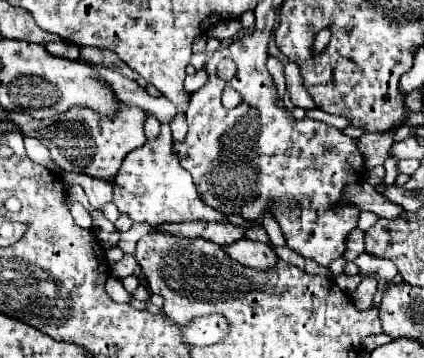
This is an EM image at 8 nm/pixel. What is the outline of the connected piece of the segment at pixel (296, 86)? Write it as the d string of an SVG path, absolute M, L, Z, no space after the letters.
M285 63L283 73L285 73L285 83L287 83L287 93L289 93L291 101L293 101L293 105L295 107L303 107L303 109L313 109L315 103L313 103L311 95L305 93L297 63Z

